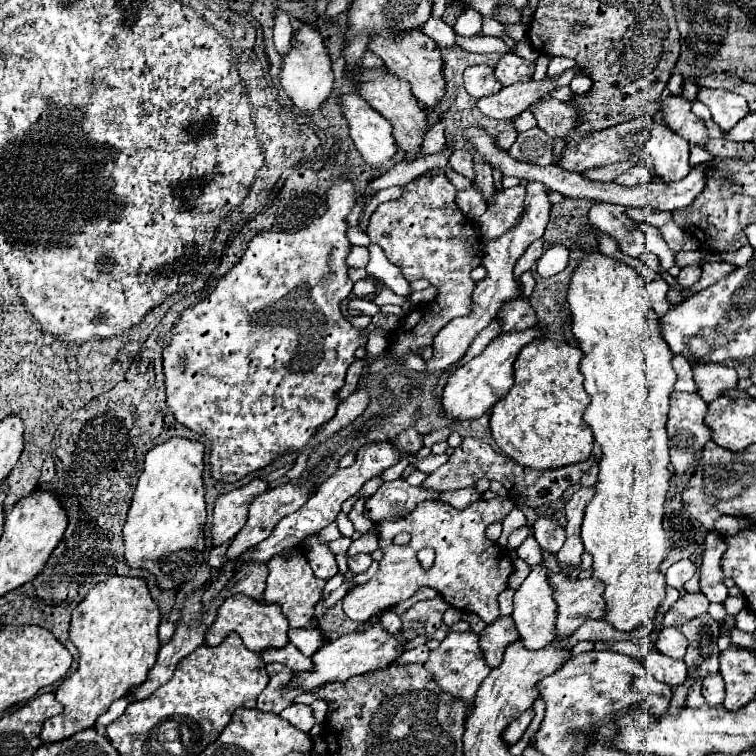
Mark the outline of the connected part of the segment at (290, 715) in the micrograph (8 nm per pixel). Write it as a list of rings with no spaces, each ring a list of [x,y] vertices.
[[[290,705],[284,711],[280,711],[280,717],[286,719],[290,725],[294,725],[298,731],[308,733],[314,725],[312,709],[308,705]]]

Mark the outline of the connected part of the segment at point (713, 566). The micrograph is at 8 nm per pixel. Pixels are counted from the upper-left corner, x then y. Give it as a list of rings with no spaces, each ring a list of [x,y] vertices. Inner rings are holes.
[[[710,531],[706,537],[706,551],[700,567],[700,591],[716,603],[724,603],[728,597],[728,587],[724,585],[724,573],[720,567],[720,557],[724,553],[724,545],[720,533]]]

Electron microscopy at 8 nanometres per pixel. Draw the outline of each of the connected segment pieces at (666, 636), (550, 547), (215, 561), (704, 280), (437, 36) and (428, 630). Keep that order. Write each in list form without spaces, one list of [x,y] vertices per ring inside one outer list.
[[[676,627],[662,629],[660,637],[656,641],[656,649],[662,655],[668,655],[672,659],[682,659],[686,653],[686,647],[688,647],[688,641],[686,641],[686,637],[682,637],[680,629],[676,629]]]
[[[538,519],[534,523],[534,537],[540,543],[540,547],[548,553],[558,553],[558,549],[562,549],[566,533],[560,525],[552,523],[550,519]]]
[[[224,543],[224,545],[220,545],[220,547],[214,547],[214,549],[210,551],[210,557],[208,557],[208,567],[210,567],[210,569],[218,569],[218,567],[222,565],[224,555],[226,555],[226,549],[228,549],[228,543]]]
[[[704,263],[704,265],[702,265],[702,277],[700,277],[690,289],[684,289],[682,295],[702,291],[704,287],[708,287],[708,285],[712,285],[714,281],[722,279],[728,271],[734,271],[734,265],[726,265],[726,263]]]
[[[430,17],[426,21],[426,25],[422,27],[422,31],[428,37],[432,37],[438,45],[442,45],[442,47],[448,47],[450,49],[454,45],[454,31],[442,19],[438,19],[438,17]]]
[[[434,597],[428,601],[418,601],[406,613],[400,615],[402,629],[406,639],[414,639],[418,635],[426,637],[432,635],[436,629],[442,627],[442,615],[450,605],[442,601],[442,597]]]

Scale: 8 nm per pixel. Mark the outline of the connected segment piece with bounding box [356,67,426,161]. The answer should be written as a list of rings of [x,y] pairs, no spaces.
[[[362,67],[360,77],[356,81],[356,89],[384,119],[390,121],[392,135],[394,135],[398,147],[402,147],[406,151],[408,161],[414,161],[416,153],[420,149],[420,143],[424,139],[424,133],[426,133],[426,115],[420,109],[414,95],[410,93],[410,83],[398,79],[396,75],[388,73],[386,69],[366,69],[366,67]]]

